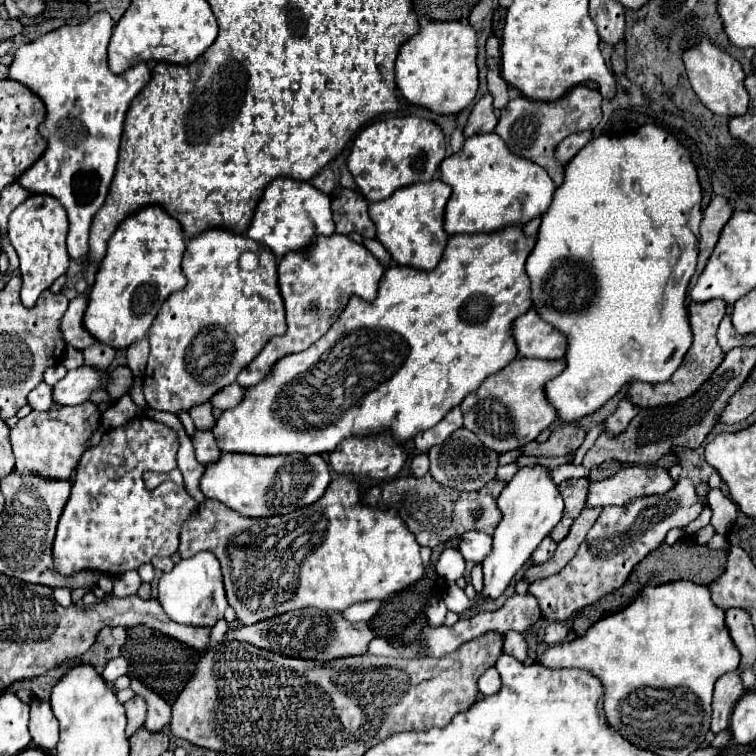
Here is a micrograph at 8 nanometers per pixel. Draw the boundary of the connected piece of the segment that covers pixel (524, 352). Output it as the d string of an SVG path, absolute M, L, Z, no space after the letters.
M529 310L513 324L519 354L525 358L557 360L565 356L565 334L549 326L535 310Z

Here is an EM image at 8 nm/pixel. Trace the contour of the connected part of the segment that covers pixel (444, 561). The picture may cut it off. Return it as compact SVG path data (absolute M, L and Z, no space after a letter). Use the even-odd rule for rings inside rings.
M447 548L439 556L439 562L435 564L435 568L437 568L437 574L439 576L443 576L447 580L457 580L465 572L465 560L463 560L463 556L461 556L459 550Z

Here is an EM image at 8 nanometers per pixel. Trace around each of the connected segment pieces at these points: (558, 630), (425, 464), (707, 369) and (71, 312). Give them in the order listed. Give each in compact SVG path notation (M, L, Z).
M551 622L545 630L545 642L547 644L557 644L557 642L563 642L565 636L567 636L567 626L561 624L561 622Z
M427 454L413 456L413 460L411 460L411 472L415 476L425 476L429 472L429 458L427 458Z
M719 298L709 300L709 302L693 302L693 306L689 306L689 316L691 316L691 326L693 326L695 338L693 338L689 352L685 354L685 362L677 368L677 372L673 374L673 378L669 378L669 382L659 382L659 384L631 382L629 400L639 408L651 408L651 406L675 404L675 402L691 396L713 374L713 370L717 370L717 366L723 362L725 354L717 346L717 326L725 314L727 314L727 306Z
M85 296L73 298L69 302L67 312L61 318L61 336L65 338L67 344L71 344L71 346L75 346L79 350L85 350L91 344L95 344L91 334L81 326L81 318L85 314L85 304L87 304Z

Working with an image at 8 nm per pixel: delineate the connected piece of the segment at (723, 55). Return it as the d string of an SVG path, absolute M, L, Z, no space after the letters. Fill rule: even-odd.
M701 38L695 46L691 46L683 52L683 62L687 68L687 78L689 78L695 94L701 98L701 102L709 110L713 110L715 114L727 116L727 118L741 116L747 112L749 94L743 86L745 72L733 56L729 56L725 50L721 50L719 46L709 42L709 38Z

